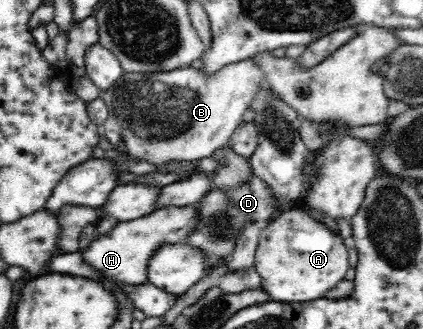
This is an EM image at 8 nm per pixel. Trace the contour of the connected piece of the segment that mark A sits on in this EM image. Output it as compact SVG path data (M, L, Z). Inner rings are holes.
M290 206L263 226L259 233L254 266L260 277L260 287L276 302L306 302L325 298L325 293L329 289L333 289L341 279L345 279L345 273L350 268L348 249L349 243L324 223L311 217L308 212Z

